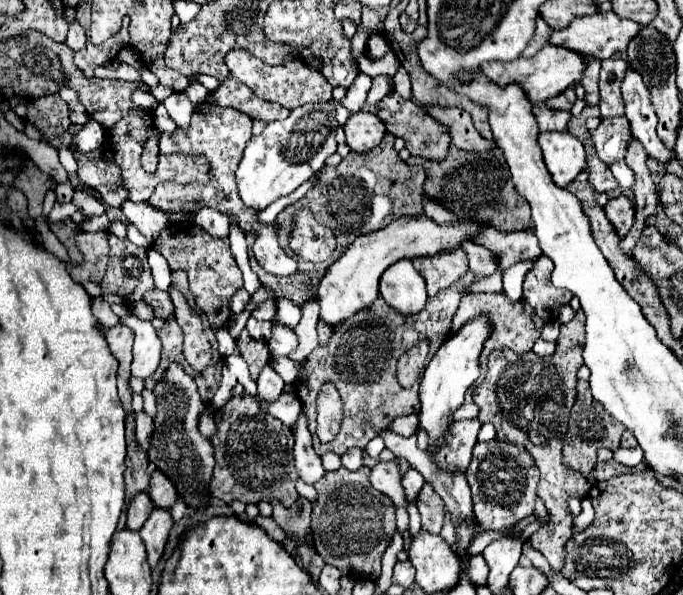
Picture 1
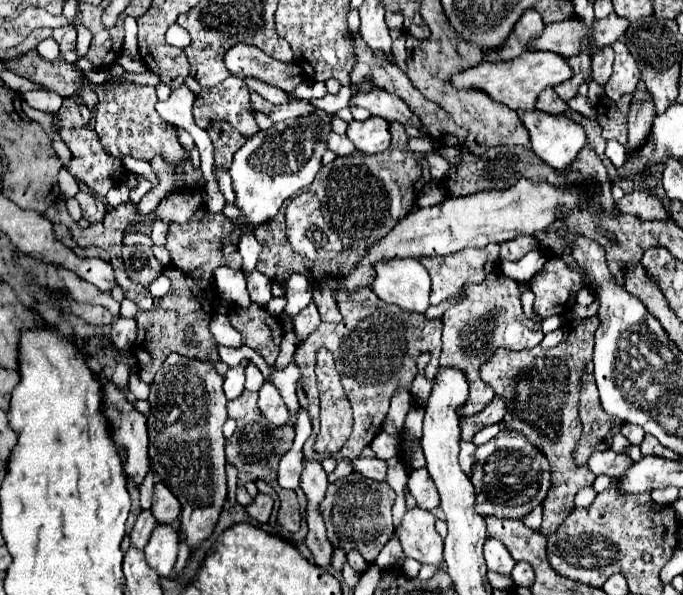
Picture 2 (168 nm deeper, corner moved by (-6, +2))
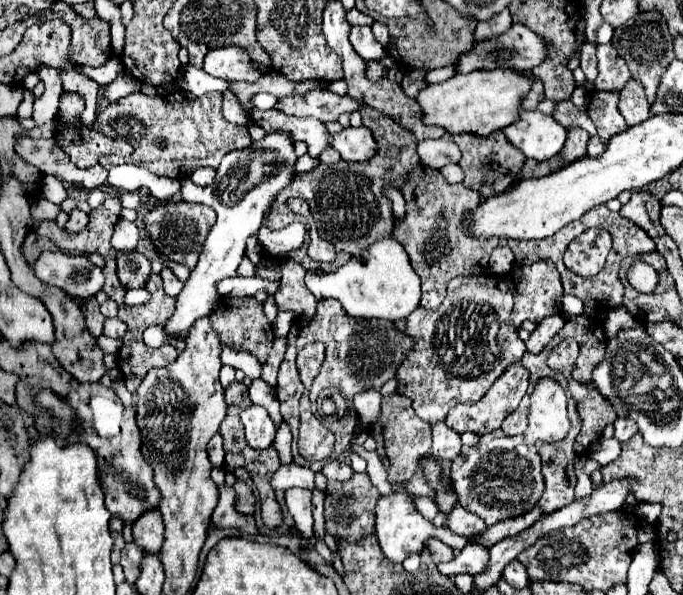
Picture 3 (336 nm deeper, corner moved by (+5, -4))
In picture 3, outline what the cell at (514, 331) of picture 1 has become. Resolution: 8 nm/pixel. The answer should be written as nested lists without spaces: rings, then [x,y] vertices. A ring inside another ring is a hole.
[[[469,275],[455,277],[447,285],[447,297],[443,305],[437,309],[421,309],[417,307],[407,317],[407,337],[413,339],[413,353],[405,357],[401,369],[397,369],[397,391],[413,401],[415,413],[427,421],[435,423],[447,417],[447,411],[457,405],[473,405],[477,403],[493,381],[515,361],[519,361],[525,353],[525,343],[517,335],[517,327],[511,323],[509,315],[513,309],[513,295],[507,287],[507,281],[497,275]]]

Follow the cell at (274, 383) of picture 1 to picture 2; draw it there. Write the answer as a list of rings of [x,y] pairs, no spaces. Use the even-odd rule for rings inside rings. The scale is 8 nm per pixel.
[[[264,381],[264,385],[260,387],[260,399],[258,399],[258,407],[262,411],[262,415],[272,421],[274,425],[286,425],[288,423],[288,407],[284,407],[282,395],[280,391],[276,391],[276,385],[272,381]]]

